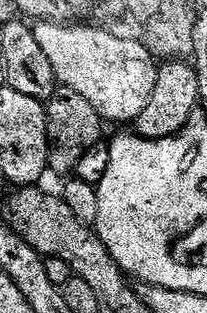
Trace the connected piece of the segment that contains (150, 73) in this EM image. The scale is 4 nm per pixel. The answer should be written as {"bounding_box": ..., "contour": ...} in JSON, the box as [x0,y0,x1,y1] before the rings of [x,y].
{"bounding_box":[34,22,159,124],"contour":[[[40,22],[34,27],[35,36],[37,38],[37,44],[41,44],[41,52],[45,52],[45,56],[49,56],[49,64],[53,64],[53,72],[55,73],[55,81],[60,87],[77,92],[89,102],[93,104],[93,108],[97,108],[99,117],[106,120],[108,123],[111,122],[127,122],[127,124],[134,123],[137,116],[141,116],[141,112],[145,112],[145,108],[151,102],[153,96],[153,88],[157,84],[157,76],[159,75],[156,63],[153,61],[147,49],[144,48],[142,41],[136,40],[135,42],[131,38],[118,38],[115,34],[110,34],[107,30],[94,30],[91,24],[77,24],[74,25],[73,30],[67,30],[71,28],[64,28],[59,24],[52,24],[50,22]]]}

